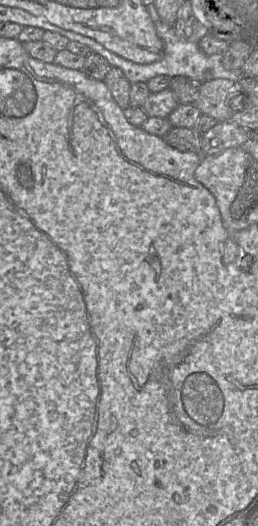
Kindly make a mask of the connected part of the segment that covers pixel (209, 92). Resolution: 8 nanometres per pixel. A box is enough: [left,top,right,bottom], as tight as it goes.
[194,79,242,122]

